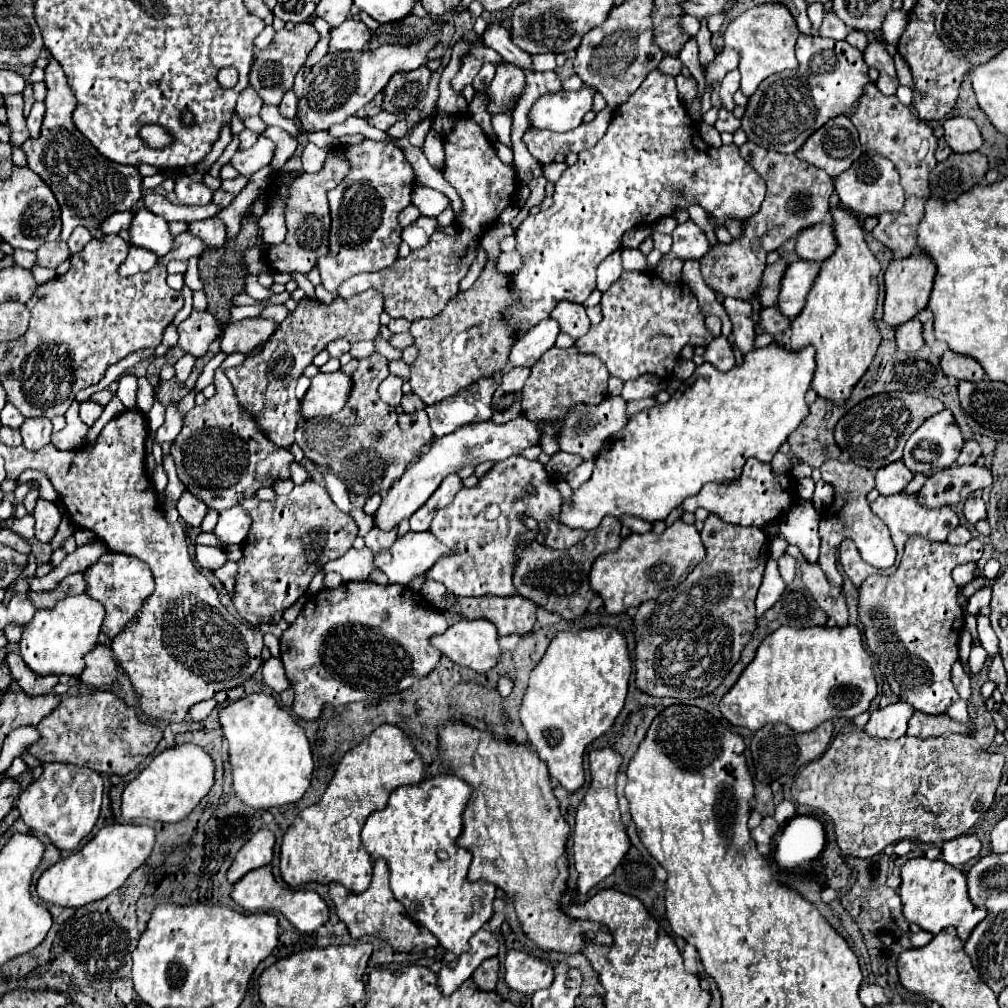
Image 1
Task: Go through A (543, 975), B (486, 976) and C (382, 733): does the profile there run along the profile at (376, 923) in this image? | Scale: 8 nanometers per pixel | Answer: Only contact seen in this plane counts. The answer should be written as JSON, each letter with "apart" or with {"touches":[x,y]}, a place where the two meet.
{"A":"apart","B":"apart","C":{"touches":[352,890]}}

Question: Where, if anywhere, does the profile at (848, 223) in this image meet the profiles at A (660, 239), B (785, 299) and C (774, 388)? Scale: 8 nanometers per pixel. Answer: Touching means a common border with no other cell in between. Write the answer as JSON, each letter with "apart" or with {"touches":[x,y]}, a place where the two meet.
{"A":"apart","B":{"touches":[807,291]},"C":{"touches":[814,358]}}

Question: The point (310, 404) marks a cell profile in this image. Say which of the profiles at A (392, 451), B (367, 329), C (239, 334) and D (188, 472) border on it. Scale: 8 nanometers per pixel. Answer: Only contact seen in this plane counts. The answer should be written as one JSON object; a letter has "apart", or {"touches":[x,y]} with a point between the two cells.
{"A":{"touches":[338,410]},"B":{"touches":[299,410]},"C":"apart","D":"apart"}

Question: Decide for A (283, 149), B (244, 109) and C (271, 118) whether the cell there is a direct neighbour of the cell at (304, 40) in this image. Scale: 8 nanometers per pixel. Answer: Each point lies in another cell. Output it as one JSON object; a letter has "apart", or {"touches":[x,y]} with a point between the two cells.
{"A":"apart","B":{"touches":[257,93]},"C":{"touches":[271,104]}}

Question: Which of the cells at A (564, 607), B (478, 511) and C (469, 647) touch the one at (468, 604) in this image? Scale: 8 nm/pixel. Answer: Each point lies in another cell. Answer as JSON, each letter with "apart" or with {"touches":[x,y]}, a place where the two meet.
{"A":{"touches":[527,598]},"B":{"touches":[485,595]},"C":{"touches":[484,619]}}

